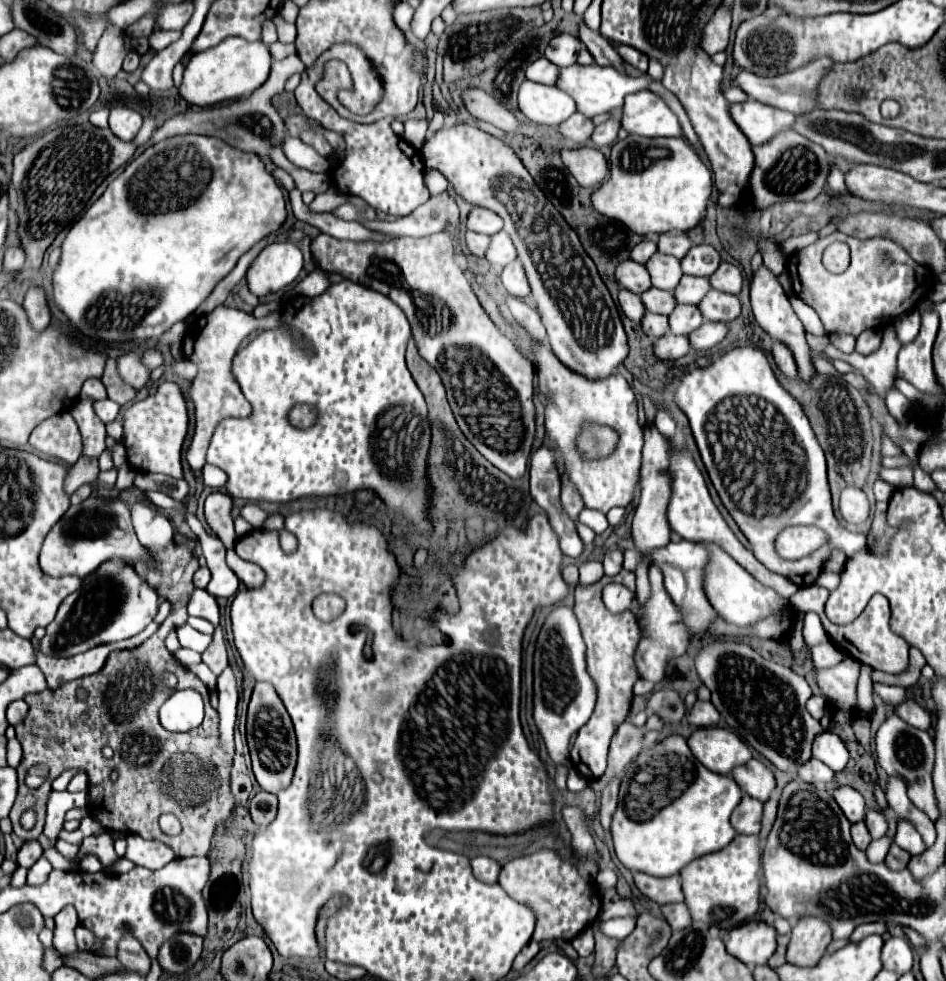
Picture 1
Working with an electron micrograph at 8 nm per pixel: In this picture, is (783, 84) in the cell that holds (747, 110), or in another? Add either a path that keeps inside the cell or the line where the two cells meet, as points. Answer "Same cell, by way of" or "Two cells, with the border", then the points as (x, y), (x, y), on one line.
Two cells, with the border (749, 98), (754, 99), (754, 101), (759, 101), (760, 103), (766, 105), (774, 106), (778, 109), (783, 109), (787, 112), (794, 113), (795, 116)

